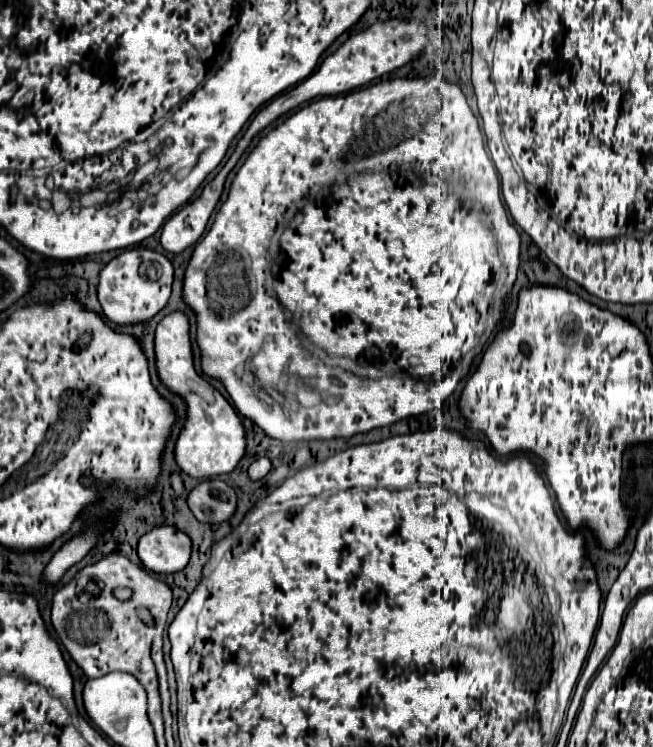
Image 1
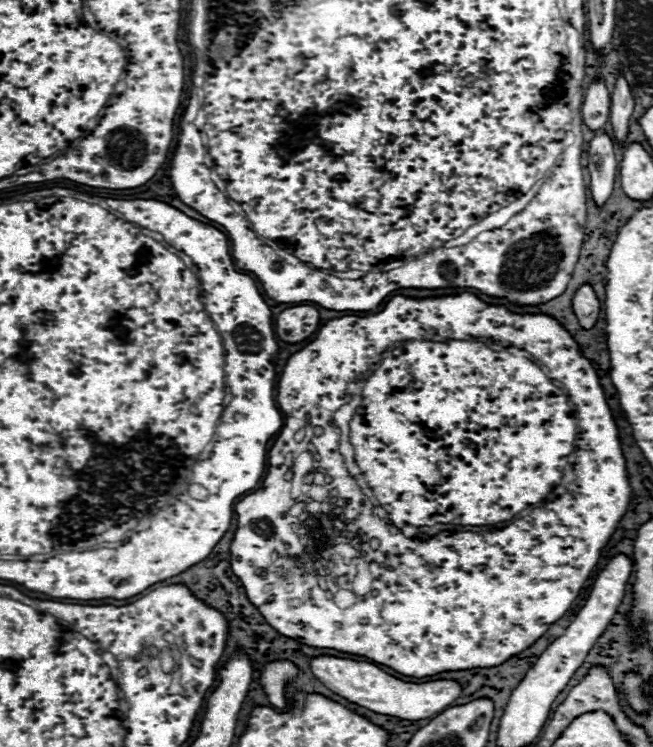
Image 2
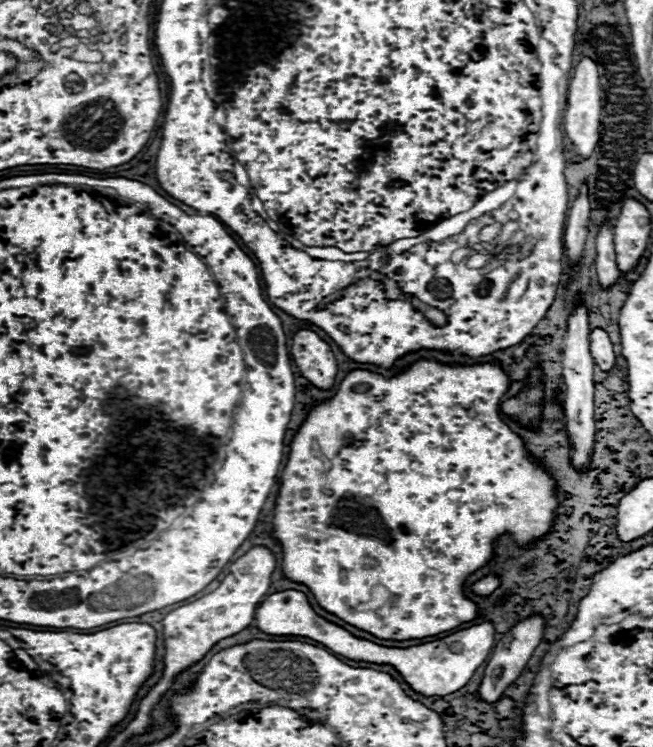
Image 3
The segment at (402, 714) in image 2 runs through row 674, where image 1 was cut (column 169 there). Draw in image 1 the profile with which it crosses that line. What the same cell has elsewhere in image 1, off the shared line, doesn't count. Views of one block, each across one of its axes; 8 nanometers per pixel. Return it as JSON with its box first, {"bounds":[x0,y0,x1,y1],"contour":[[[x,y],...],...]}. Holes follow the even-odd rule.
{"bounds":[154,312,246,480],"contour":[[[172,312],[158,324],[154,336],[154,358],[160,382],[186,402],[186,420],[174,446],[174,460],[180,470],[198,480],[232,472],[246,450],[244,426],[228,400],[218,390],[214,390],[202,374],[194,370],[186,314]]]}

